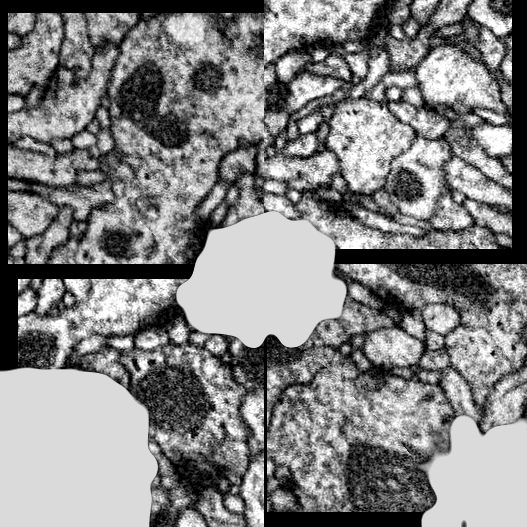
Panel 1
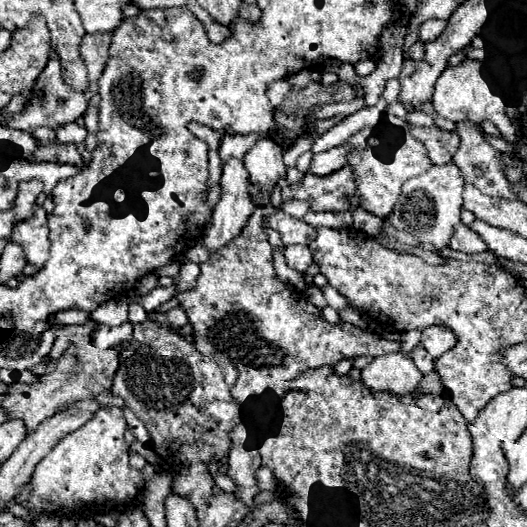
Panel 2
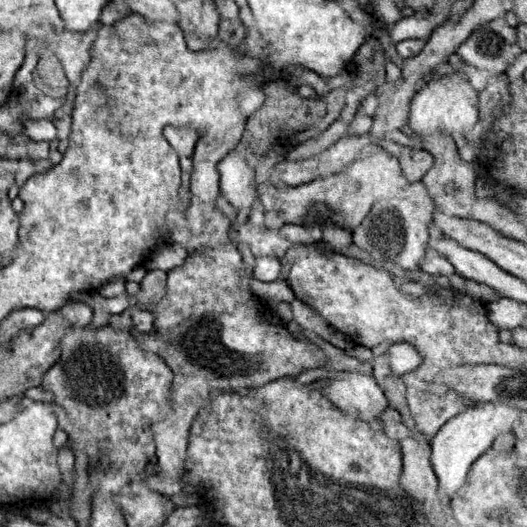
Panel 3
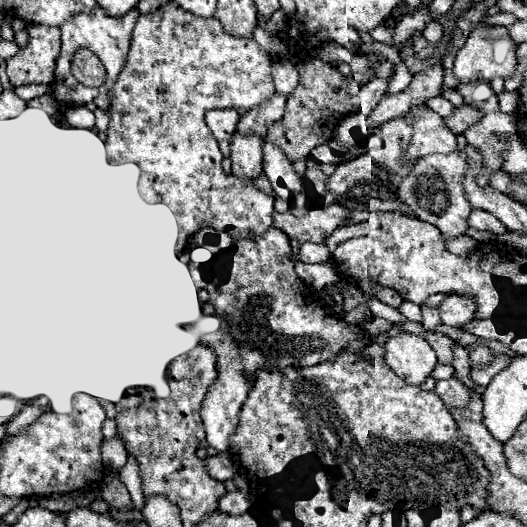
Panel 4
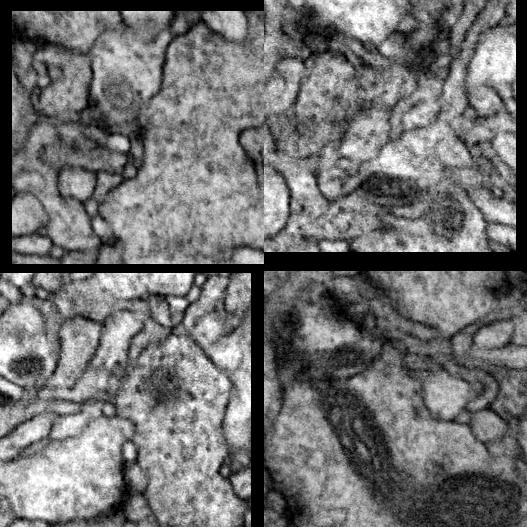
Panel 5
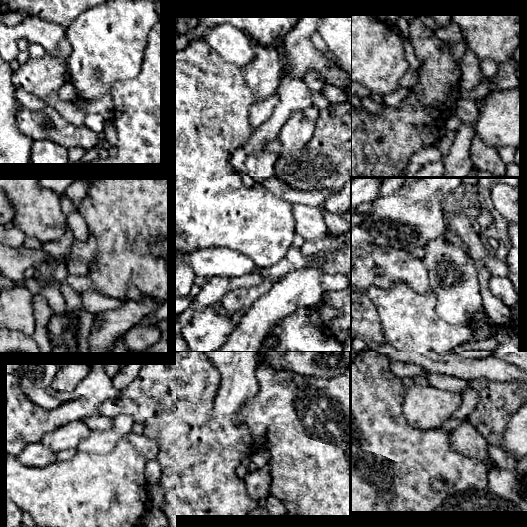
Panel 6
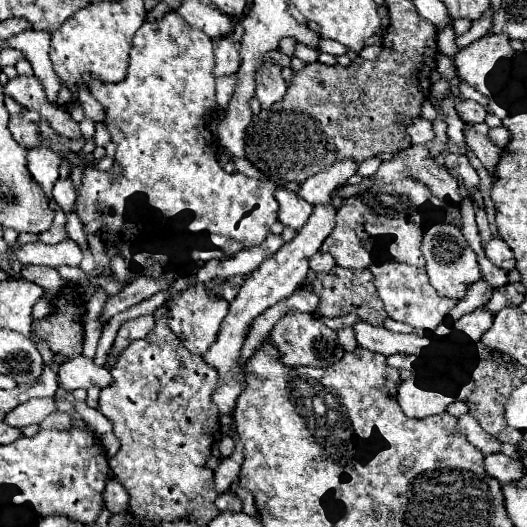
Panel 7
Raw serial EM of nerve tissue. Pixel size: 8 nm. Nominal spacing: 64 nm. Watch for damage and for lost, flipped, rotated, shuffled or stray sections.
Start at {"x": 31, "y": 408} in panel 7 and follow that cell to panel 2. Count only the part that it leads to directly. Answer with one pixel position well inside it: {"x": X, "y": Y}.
{"x": 6, "y": 438}

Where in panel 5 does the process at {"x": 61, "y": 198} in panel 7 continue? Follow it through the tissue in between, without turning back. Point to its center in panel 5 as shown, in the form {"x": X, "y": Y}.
{"x": 106, "y": 182}

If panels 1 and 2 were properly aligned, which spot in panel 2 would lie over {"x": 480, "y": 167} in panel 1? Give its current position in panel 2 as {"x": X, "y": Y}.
{"x": 491, "y": 189}

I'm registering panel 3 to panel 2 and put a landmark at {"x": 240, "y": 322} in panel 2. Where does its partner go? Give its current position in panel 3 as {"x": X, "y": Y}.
{"x": 204, "y": 330}

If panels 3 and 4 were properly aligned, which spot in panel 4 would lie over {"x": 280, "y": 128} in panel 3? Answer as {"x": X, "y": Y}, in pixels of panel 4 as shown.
{"x": 320, "y": 109}

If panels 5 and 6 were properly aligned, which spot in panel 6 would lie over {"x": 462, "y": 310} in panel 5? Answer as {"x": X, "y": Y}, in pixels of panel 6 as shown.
{"x": 438, "y": 339}

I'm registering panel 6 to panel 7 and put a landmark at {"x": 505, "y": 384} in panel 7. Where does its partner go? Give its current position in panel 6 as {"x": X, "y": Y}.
{"x": 512, "y": 401}

